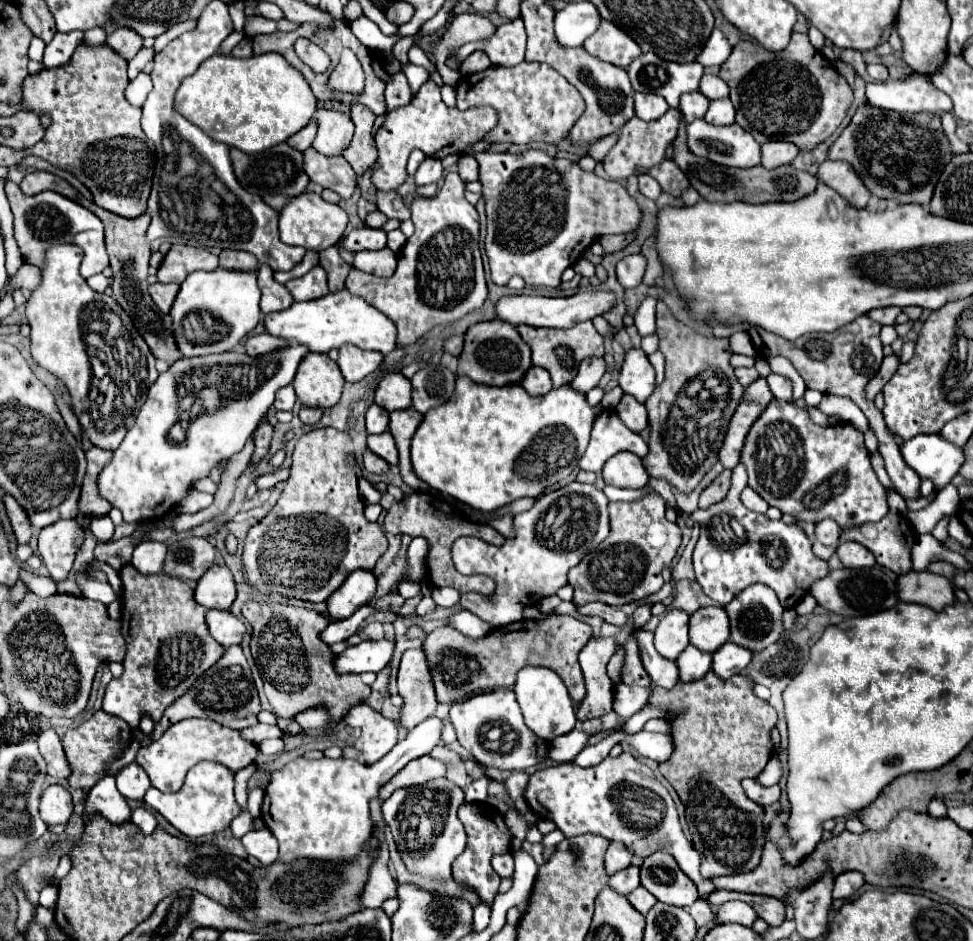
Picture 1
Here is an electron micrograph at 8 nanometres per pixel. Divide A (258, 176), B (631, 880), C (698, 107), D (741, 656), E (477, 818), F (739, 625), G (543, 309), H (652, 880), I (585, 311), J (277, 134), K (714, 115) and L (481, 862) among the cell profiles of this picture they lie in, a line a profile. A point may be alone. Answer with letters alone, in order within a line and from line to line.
A
B
C
D
E L
F
G I
H
J
K

